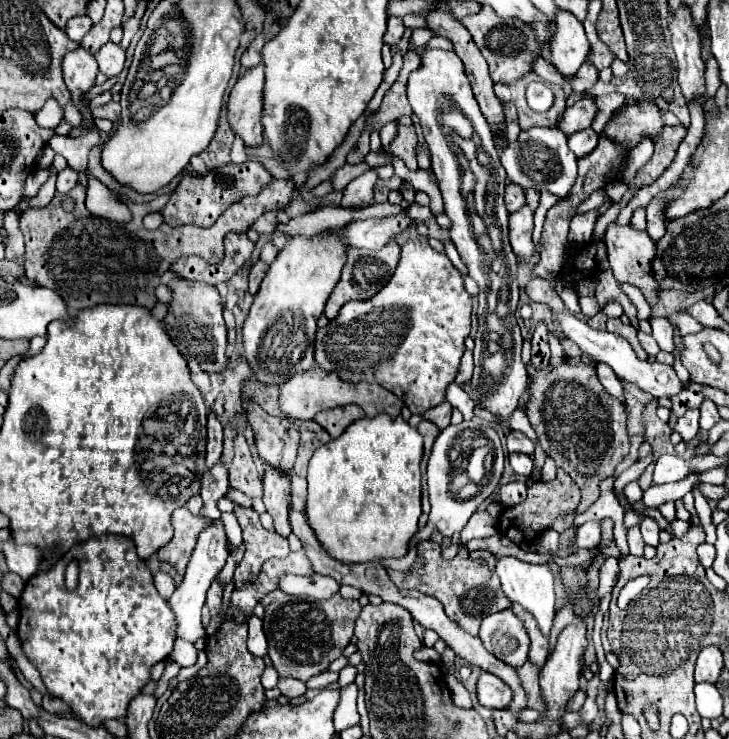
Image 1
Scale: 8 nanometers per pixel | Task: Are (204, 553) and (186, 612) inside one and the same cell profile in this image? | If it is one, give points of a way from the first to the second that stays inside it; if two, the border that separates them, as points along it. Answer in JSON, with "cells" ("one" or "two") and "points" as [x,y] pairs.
{"cells":"one","points":[[191,583]]}

